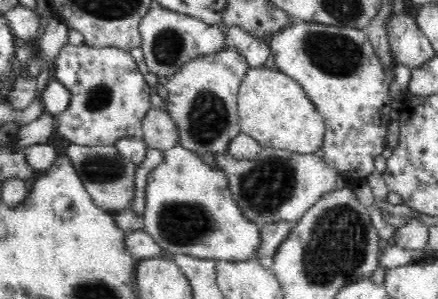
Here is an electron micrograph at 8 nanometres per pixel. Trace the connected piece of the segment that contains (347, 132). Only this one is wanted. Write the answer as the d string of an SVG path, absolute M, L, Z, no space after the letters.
M302 22L274 34L269 43L274 55L275 67L281 73L294 79L304 88L307 96L324 118L324 141L321 148L328 166L338 175L354 173L354 179L373 173L374 159L387 147L386 135L391 121L390 87L394 81L393 69L386 70L376 56L376 51L368 38L366 30L353 27L336 27L314 22Z

